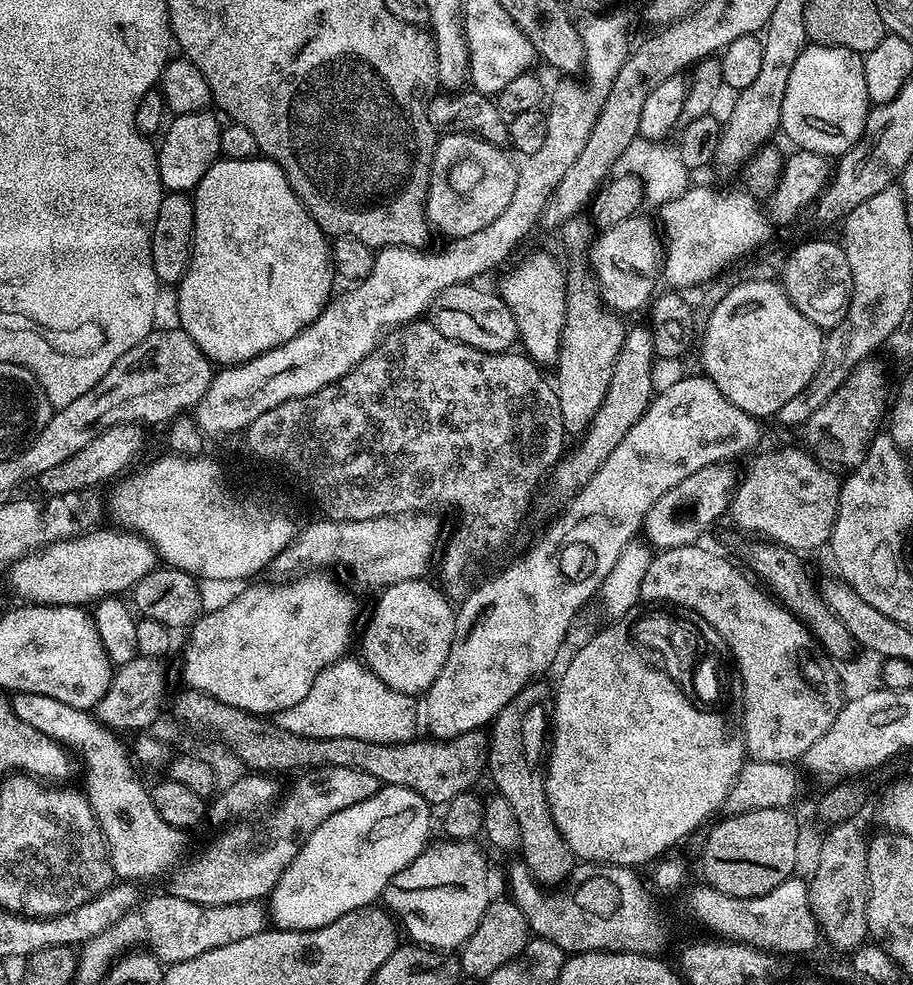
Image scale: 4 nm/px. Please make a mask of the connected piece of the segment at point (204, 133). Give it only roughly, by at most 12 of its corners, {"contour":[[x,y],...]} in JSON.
{"contour":[[211,111],[172,116],[158,140],[160,182],[191,193],[220,156]]}

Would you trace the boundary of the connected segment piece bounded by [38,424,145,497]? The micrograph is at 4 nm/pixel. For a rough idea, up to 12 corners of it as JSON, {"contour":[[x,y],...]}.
{"contour":[[119,424],[45,470],[45,497],[99,489],[136,460],[145,429]]}

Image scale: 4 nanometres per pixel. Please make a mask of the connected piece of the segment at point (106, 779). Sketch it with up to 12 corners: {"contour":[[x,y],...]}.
{"contour":[[11,693],[12,709],[88,766],[88,804],[112,871],[168,868],[166,826],[119,735],[91,711]]}

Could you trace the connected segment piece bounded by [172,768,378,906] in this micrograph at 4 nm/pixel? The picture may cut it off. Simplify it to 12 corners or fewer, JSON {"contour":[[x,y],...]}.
{"contour":[[324,768],[253,832],[224,837],[173,895],[263,901],[330,814],[374,774]]}

